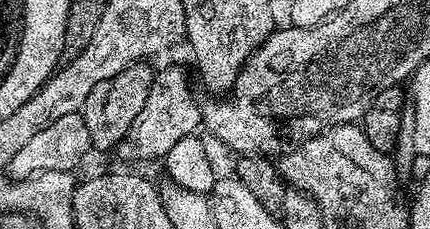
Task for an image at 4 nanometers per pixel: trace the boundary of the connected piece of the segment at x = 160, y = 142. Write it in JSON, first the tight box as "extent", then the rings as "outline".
{"extent":[115,67,203,163],"outline":[[[165,67],[154,74],[151,93],[147,93],[147,101],[143,109],[139,109],[139,117],[135,117],[135,125],[131,125],[125,139],[117,144],[115,155],[129,163],[145,163],[148,159],[164,160],[166,153],[177,142],[193,135],[196,127],[200,128],[202,123],[203,111],[199,103],[197,107],[197,99],[189,88],[184,69]]]}

